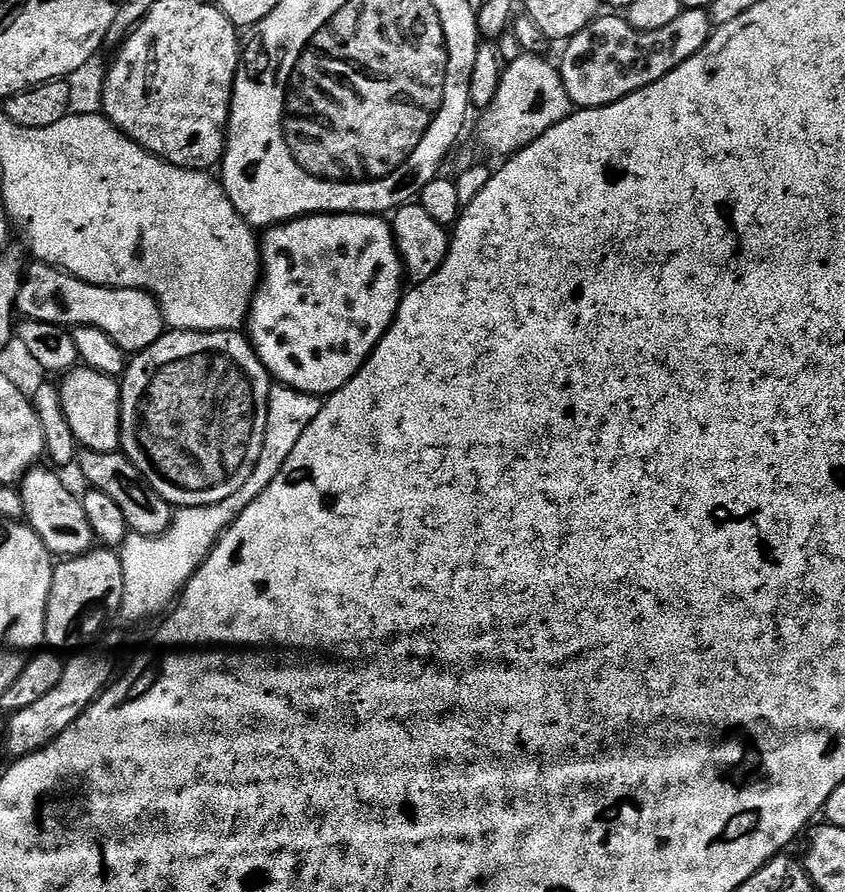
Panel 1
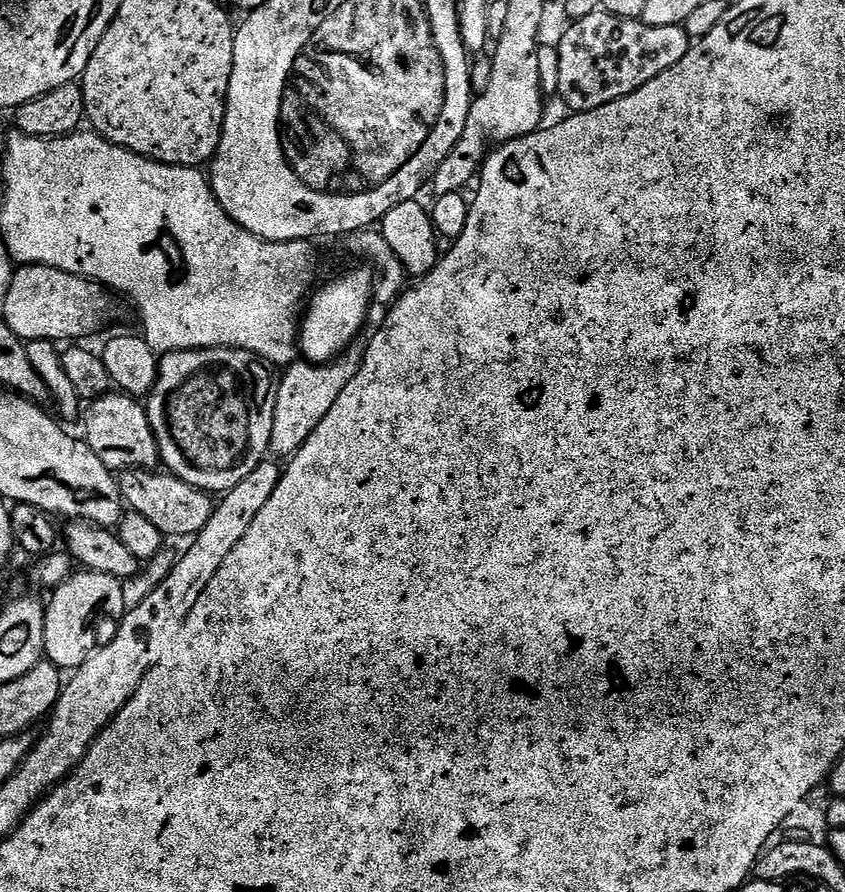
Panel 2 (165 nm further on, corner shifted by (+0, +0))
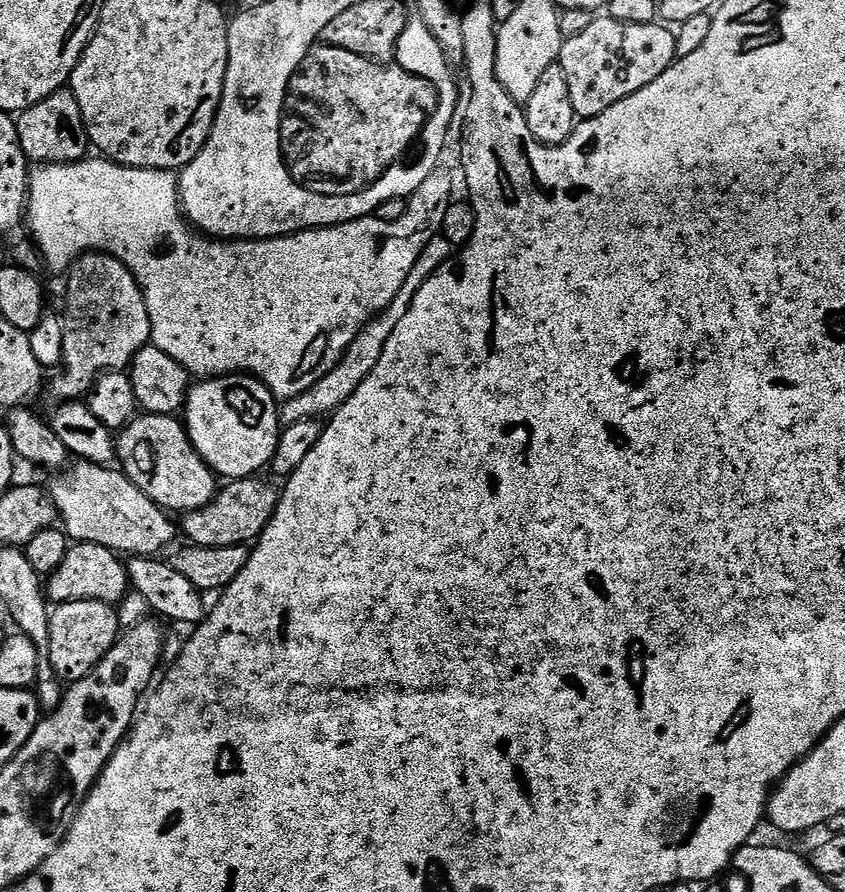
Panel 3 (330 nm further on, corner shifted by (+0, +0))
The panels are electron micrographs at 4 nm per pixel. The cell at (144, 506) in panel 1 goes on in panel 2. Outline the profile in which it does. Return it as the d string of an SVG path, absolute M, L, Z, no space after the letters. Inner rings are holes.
M126 468L119 473L120 499L131 511L145 516L165 538L172 536L196 536L206 522L210 522L210 514L214 500L209 493L201 488L190 486L179 478L164 470L149 470L147 468Z

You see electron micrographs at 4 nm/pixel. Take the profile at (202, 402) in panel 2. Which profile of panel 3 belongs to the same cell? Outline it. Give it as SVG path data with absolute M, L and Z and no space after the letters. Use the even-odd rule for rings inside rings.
M214 376L189 387L182 423L188 430L192 447L217 477L247 480L271 465L280 441L282 412L272 391L255 376Z

